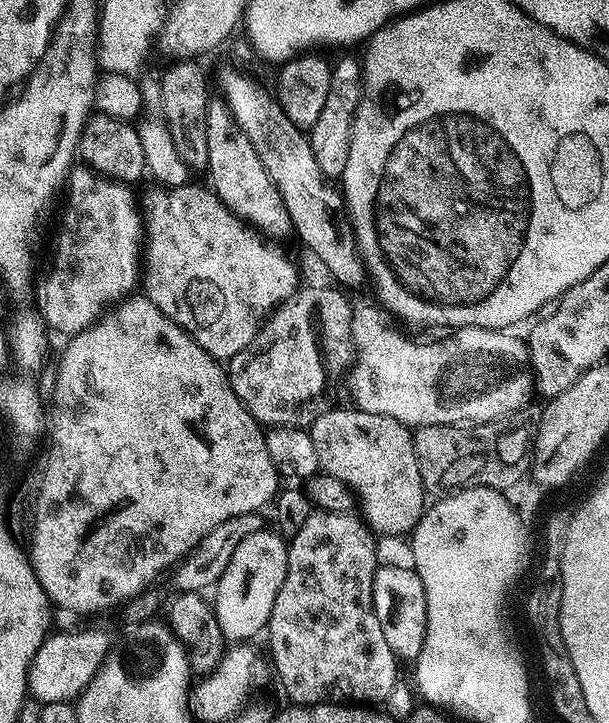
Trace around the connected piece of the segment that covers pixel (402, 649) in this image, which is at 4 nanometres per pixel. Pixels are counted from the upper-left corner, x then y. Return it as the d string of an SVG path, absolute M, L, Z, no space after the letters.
M381 563L373 575L373 606L377 612L386 643L397 661L414 662L420 657L426 634L426 590L415 567Z

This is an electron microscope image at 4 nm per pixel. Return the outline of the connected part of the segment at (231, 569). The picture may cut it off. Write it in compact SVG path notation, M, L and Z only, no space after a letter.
M261 530L242 538L226 570L222 570L219 580L215 581L216 610L214 609L215 627L221 628L234 640L256 638L268 626L268 619L274 605L274 598L286 578L288 547L285 537L272 530Z

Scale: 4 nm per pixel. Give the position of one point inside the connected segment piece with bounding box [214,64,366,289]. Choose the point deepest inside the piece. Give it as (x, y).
(318, 214)

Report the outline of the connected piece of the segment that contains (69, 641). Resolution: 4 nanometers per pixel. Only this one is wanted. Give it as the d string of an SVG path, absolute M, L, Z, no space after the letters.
M89 630L85 636L49 635L28 664L27 695L41 705L75 701L96 671L98 654L102 654L102 642L95 630Z

